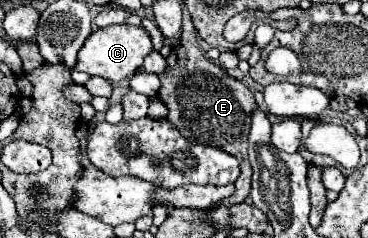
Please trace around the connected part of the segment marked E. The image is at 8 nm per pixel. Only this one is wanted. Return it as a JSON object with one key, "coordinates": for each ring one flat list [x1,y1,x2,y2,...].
{"coordinates":[[194,43,178,45,176,49,172,49,168,65,170,65,168,71,160,73,162,85,158,91,158,97,168,107,168,121,174,123,186,139,218,147,238,157,242,173,236,181,236,191,218,205,230,207,236,203,244,203,246,197,250,195,250,179,252,179,252,167,248,161,248,133,252,115,256,111,252,91,246,85,242,85,236,77,230,77,222,67,206,59,204,53]]}

